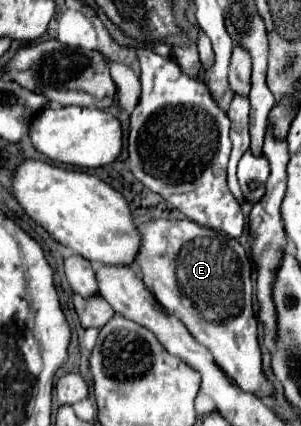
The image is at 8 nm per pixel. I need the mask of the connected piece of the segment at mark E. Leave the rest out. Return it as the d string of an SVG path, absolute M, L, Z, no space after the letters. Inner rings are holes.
M149 220L137 226L141 236L141 246L135 258L141 278L149 292L159 300L161 308L179 316L191 336L211 350L217 366L231 378L235 384L257 398L271 398L275 394L273 384L263 374L261 350L257 342L257 318L253 312L253 282L251 282L251 260L247 250L239 244L237 238L231 238L223 232L203 228L191 220Z

